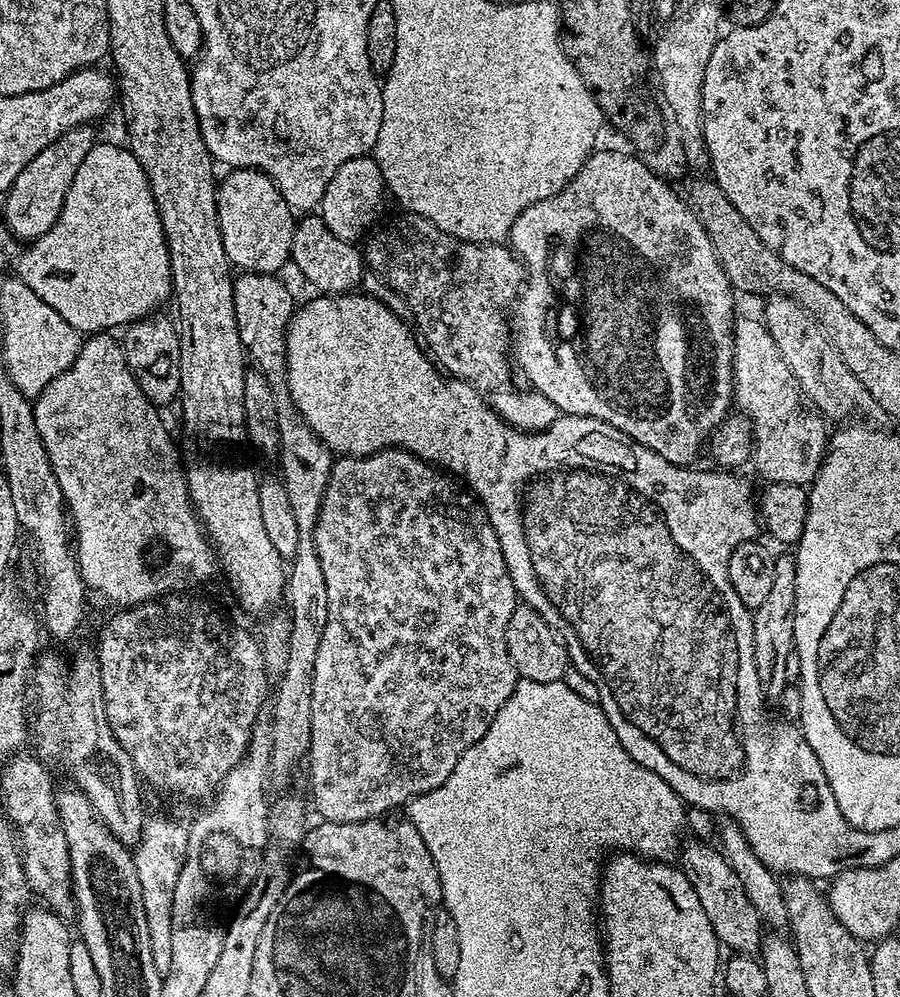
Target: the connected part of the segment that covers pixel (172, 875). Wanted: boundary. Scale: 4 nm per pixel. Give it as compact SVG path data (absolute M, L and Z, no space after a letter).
M152 816L140 832L132 857L138 870L138 886L142 886L142 910L146 914L146 931L150 934L150 955L161 974L170 970L174 955L174 890L178 886L178 874L188 849L188 828L168 816Z

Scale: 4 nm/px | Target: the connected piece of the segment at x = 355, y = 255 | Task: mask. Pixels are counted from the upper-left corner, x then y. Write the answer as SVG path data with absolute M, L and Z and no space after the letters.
M304 214L295 221L290 260L320 294L343 294L355 289L360 275L366 272L361 249L355 243L338 238L319 214Z

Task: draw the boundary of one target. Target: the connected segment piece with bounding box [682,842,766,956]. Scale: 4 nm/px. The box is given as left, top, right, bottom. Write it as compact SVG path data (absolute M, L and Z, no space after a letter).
M708 842L692 843L696 844L683 845L682 870L696 887L702 910L706 910L706 918L710 918L716 939L732 954L751 956L759 953L760 941L766 935L766 928L760 919L760 911L754 906L754 902L750 902L750 898L746 898L738 874L734 874L734 870L726 862L723 851L714 846L711 848Z

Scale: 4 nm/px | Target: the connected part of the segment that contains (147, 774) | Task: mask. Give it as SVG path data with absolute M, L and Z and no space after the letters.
M161 595L159 598L125 607L117 616L110 617L108 625L100 632L100 645L95 645L94 651L100 658L102 686L107 690L103 695L105 718L112 733L116 735L116 740L124 748L125 755L134 762L137 773L147 783L149 780L160 792L181 792L188 800L207 801L223 784L230 770L234 770L234 766L238 766L238 762L247 754L248 744L252 740L252 728L261 719L260 711L264 708L264 699L267 696L269 699L270 696L266 656L263 651L260 653L255 638L246 629L231 624L204 596Z

